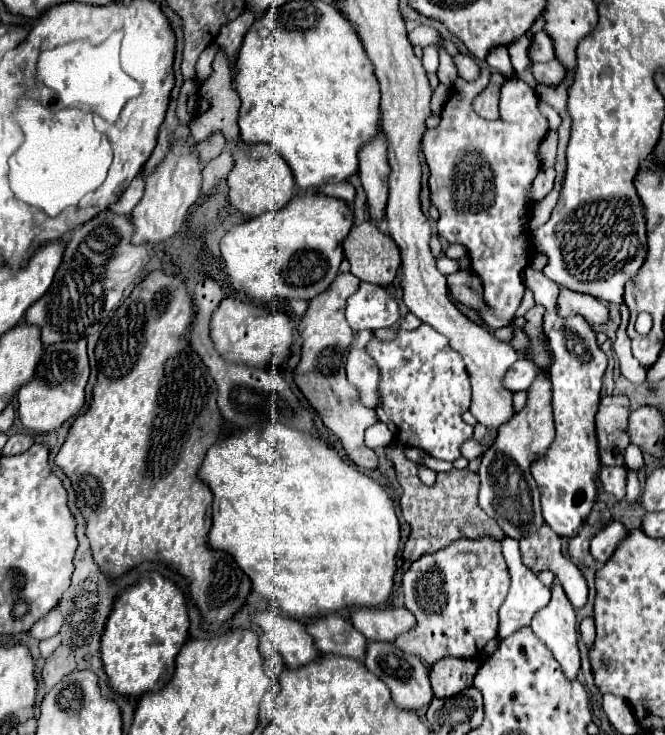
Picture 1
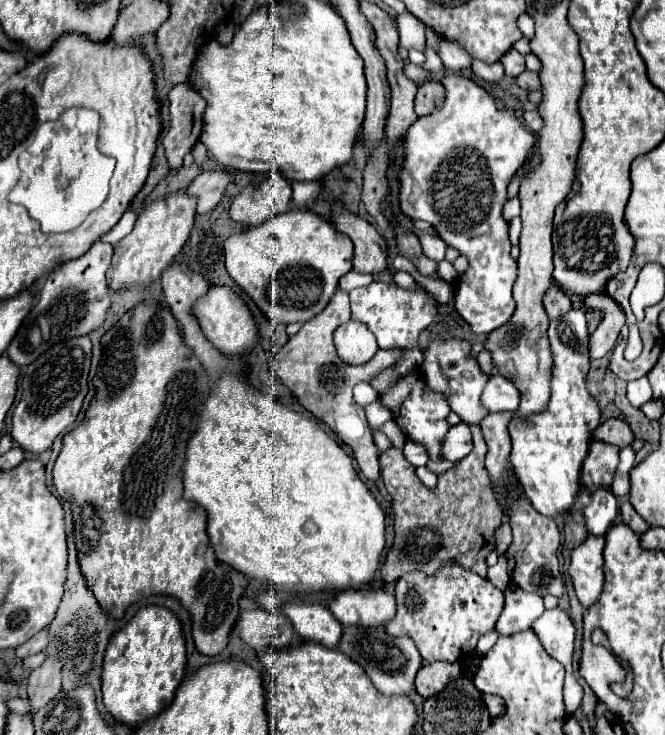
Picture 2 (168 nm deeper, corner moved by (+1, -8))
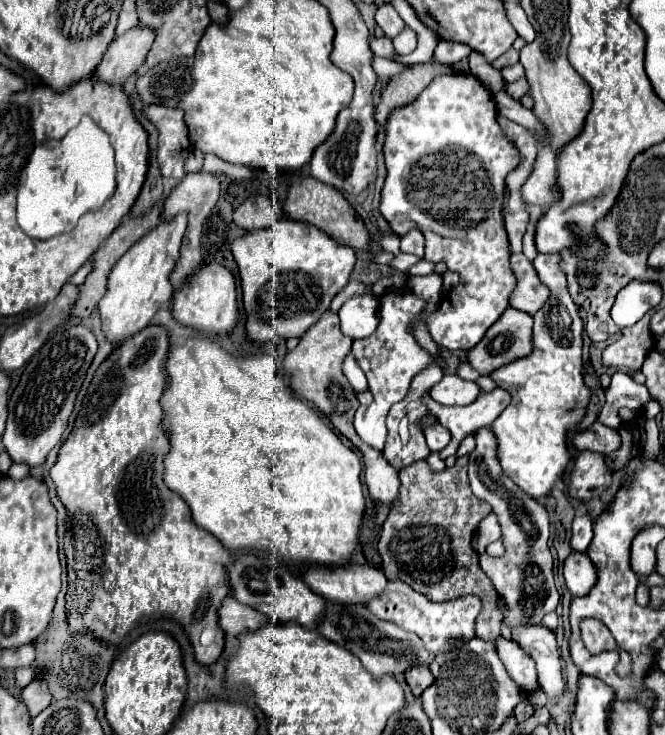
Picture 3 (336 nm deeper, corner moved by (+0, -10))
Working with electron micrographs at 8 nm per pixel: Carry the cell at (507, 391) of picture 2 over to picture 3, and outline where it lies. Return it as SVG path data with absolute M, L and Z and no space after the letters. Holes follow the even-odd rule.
M494 388L488 394L480 394L478 400L468 406L442 406L434 402L428 394L424 394L424 402L428 410L432 410L432 416L436 416L438 422L446 426L452 434L448 448L440 452L440 456L446 458L450 454L456 454L460 442L466 436L476 434L476 430L480 428L488 428L510 404L510 394L502 388Z

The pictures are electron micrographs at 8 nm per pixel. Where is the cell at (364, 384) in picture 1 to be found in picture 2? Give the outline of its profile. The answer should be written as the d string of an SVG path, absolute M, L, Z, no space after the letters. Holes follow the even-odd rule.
M349 320L349 324L343 324L341 328L337 328L335 348L339 358L347 366L367 364L379 350L375 336L361 322L355 322L355 320Z

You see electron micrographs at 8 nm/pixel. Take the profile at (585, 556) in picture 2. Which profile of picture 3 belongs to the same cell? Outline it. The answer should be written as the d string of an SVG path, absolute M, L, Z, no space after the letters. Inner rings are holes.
M572 552L564 560L564 578L566 578L566 588L570 590L572 596L586 596L596 580L594 564L586 554Z

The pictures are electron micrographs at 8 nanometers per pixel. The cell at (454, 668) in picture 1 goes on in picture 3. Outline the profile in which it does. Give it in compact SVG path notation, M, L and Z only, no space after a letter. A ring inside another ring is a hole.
M412 666L404 672L404 676L406 676L406 684L410 686L414 696L420 696L434 682L434 676L426 666Z

